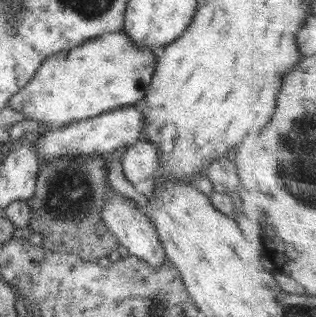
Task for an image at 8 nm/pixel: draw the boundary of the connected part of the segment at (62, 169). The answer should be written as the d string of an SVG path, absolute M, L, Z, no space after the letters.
M61 155L49 159L37 175L35 194L26 200L32 215L28 227L43 236L44 250L76 255L90 262L118 252L119 239L104 226L101 217L107 194L114 192L107 180L107 160L101 155Z

